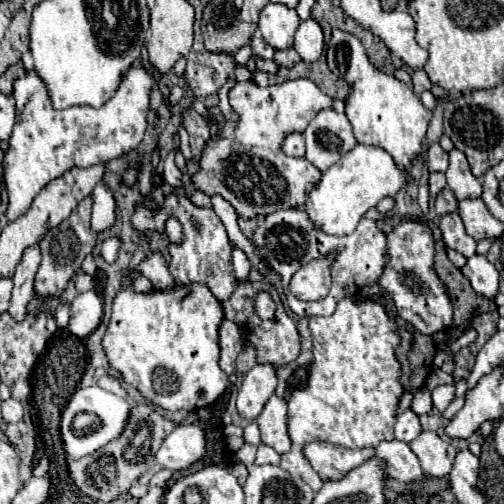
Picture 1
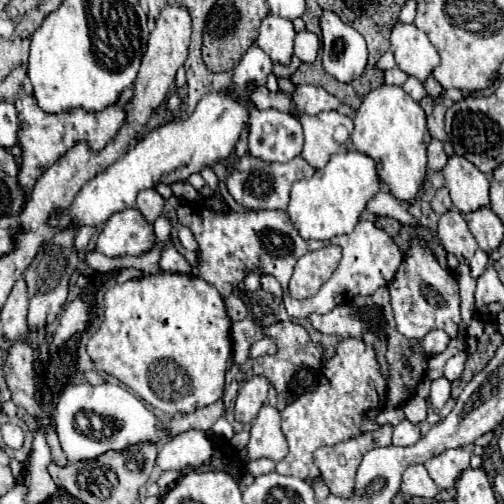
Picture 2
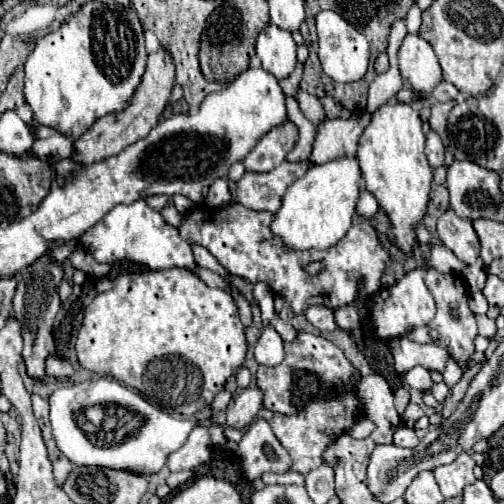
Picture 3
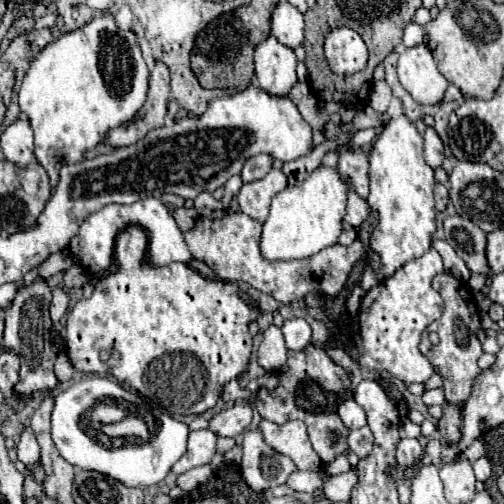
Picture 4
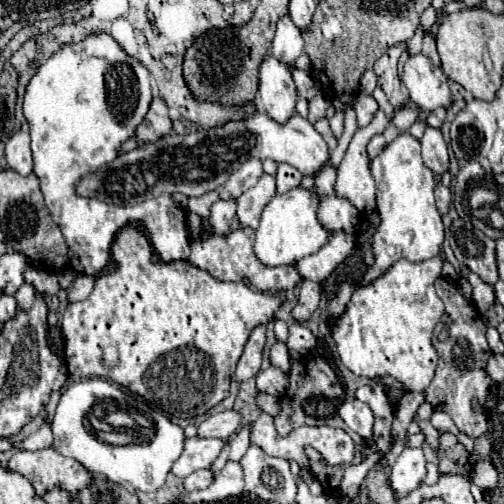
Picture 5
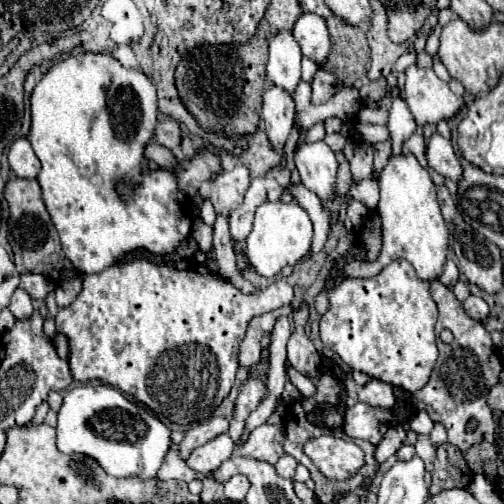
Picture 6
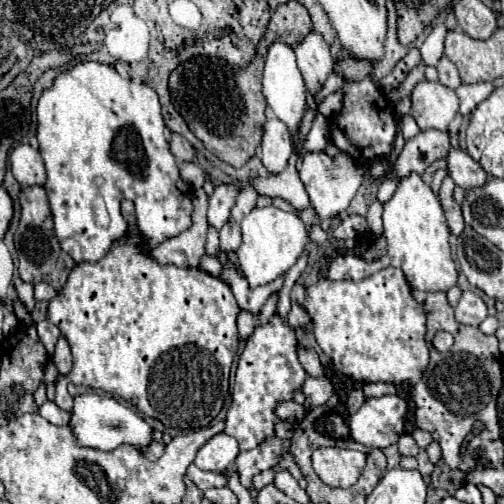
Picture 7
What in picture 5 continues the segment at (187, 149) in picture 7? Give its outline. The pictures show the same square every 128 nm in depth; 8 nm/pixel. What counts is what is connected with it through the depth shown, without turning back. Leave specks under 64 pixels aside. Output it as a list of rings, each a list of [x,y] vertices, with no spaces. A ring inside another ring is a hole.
[[[158,96],[158,98],[152,100],[144,122],[136,128],[134,140],[140,140],[140,142],[158,140],[160,136],[166,136],[170,132],[170,128],[172,128],[172,122],[170,122],[170,116],[168,116],[168,106]]]

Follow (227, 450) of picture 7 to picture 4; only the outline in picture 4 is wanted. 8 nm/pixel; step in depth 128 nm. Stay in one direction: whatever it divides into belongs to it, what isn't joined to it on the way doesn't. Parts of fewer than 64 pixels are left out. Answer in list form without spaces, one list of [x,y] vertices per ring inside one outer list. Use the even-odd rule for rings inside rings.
[[[196,430],[190,432],[188,438],[188,452],[172,466],[174,474],[182,474],[190,468],[210,464],[212,456],[216,454],[216,434],[210,430]]]

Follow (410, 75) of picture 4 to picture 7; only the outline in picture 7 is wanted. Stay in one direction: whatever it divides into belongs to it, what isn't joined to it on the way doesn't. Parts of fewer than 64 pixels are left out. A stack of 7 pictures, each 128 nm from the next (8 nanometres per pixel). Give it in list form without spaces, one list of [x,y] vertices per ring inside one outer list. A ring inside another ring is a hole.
[[[430,80],[418,82],[410,94],[410,102],[412,102],[410,114],[414,116],[420,130],[436,128],[448,132],[448,124],[454,120],[458,112],[456,92],[440,82]]]

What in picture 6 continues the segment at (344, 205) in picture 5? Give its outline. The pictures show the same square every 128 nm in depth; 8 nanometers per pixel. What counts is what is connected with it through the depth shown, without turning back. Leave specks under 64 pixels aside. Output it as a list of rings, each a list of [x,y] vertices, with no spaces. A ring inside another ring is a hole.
[[[302,184],[292,186],[292,194],[300,202],[300,206],[308,212],[308,216],[314,224],[312,252],[320,252],[324,248],[324,240],[330,232],[330,210],[324,206],[324,202],[314,192],[306,190]]]

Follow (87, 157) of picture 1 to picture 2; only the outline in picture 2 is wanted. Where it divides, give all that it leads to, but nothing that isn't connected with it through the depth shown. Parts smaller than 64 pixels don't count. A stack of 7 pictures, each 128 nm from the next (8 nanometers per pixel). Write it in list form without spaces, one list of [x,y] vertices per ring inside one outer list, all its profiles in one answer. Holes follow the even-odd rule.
[[[34,94],[22,96],[20,112],[18,112],[18,120],[20,120],[18,146],[22,150],[22,156],[18,160],[18,184],[22,188],[32,188],[32,184],[44,174],[44,170],[48,170],[56,160],[60,160],[60,156],[64,156],[64,152],[68,152],[72,146],[80,142],[86,142],[94,152],[104,150],[116,138],[120,128],[126,124],[128,102],[130,98],[122,102],[114,102],[108,108],[92,114],[86,114],[86,110],[80,110],[80,108],[58,112],[58,114],[46,114],[38,108]]]

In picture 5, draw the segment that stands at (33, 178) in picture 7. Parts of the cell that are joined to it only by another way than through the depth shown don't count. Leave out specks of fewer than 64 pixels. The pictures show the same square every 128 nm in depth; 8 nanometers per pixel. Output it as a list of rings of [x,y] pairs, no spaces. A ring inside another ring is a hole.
[[[22,124],[22,128],[6,142],[6,162],[12,170],[16,170],[22,176],[32,174],[32,152],[30,152],[28,124]]]

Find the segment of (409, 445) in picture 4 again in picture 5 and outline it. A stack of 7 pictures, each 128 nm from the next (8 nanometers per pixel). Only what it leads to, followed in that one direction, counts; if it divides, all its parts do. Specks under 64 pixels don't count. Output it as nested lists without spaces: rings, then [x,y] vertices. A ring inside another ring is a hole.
[[[404,448],[396,458],[390,474],[390,484],[396,496],[404,496],[414,490],[426,476],[426,458],[422,448]]]

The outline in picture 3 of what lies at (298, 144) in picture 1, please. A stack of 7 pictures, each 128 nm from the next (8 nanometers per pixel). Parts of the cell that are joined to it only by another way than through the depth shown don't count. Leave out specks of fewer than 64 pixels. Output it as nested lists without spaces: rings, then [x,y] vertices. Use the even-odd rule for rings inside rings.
[[[284,120],[280,126],[274,126],[266,132],[256,146],[246,154],[244,166],[252,172],[270,172],[272,168],[280,166],[288,152],[296,146],[298,140],[298,126],[292,120]]]

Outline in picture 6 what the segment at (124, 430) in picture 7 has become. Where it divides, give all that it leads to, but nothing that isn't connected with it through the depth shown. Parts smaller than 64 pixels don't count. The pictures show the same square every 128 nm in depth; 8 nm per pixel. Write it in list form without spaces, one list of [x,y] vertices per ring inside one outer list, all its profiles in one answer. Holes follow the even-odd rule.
[[[80,384],[72,390],[66,392],[62,408],[58,410],[58,426],[56,426],[56,446],[60,452],[64,454],[84,454],[88,458],[94,458],[110,476],[116,478],[142,478],[142,480],[152,480],[156,478],[168,450],[172,444],[170,438],[170,428],[163,424],[159,419],[150,413],[142,410],[138,404],[130,402],[120,390],[108,386],[108,384]],[[102,410],[124,410],[130,414],[142,419],[147,431],[142,440],[138,442],[116,442],[116,440],[108,440],[102,436],[96,436],[92,428],[88,428],[88,416],[102,413]]]

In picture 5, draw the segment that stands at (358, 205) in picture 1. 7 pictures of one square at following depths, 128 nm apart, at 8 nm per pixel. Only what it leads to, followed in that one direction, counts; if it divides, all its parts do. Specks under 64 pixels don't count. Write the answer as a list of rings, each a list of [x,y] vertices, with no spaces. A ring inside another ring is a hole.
[[[296,186],[284,194],[276,194],[264,208],[260,226],[256,228],[254,254],[264,266],[284,266],[296,264],[304,256],[316,254],[322,246],[328,244],[332,232],[318,220],[320,196],[310,188]]]

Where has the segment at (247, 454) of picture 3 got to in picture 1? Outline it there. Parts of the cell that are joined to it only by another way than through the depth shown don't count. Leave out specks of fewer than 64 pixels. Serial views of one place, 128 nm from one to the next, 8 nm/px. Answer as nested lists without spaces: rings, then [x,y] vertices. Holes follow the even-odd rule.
[[[272,396],[262,414],[258,416],[258,426],[262,432],[262,442],[266,442],[268,446],[272,446],[278,454],[284,454],[290,450],[290,434],[288,434],[288,404],[284,398]]]

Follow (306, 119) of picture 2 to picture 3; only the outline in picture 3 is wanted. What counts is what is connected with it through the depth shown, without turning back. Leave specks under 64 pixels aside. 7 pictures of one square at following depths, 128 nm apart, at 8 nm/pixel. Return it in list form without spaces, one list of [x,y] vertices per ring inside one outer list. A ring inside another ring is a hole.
[[[368,114],[344,118],[324,118],[316,126],[316,136],[310,152],[312,164],[324,164],[340,156],[354,156],[356,140],[362,132],[362,124],[368,124]]]

